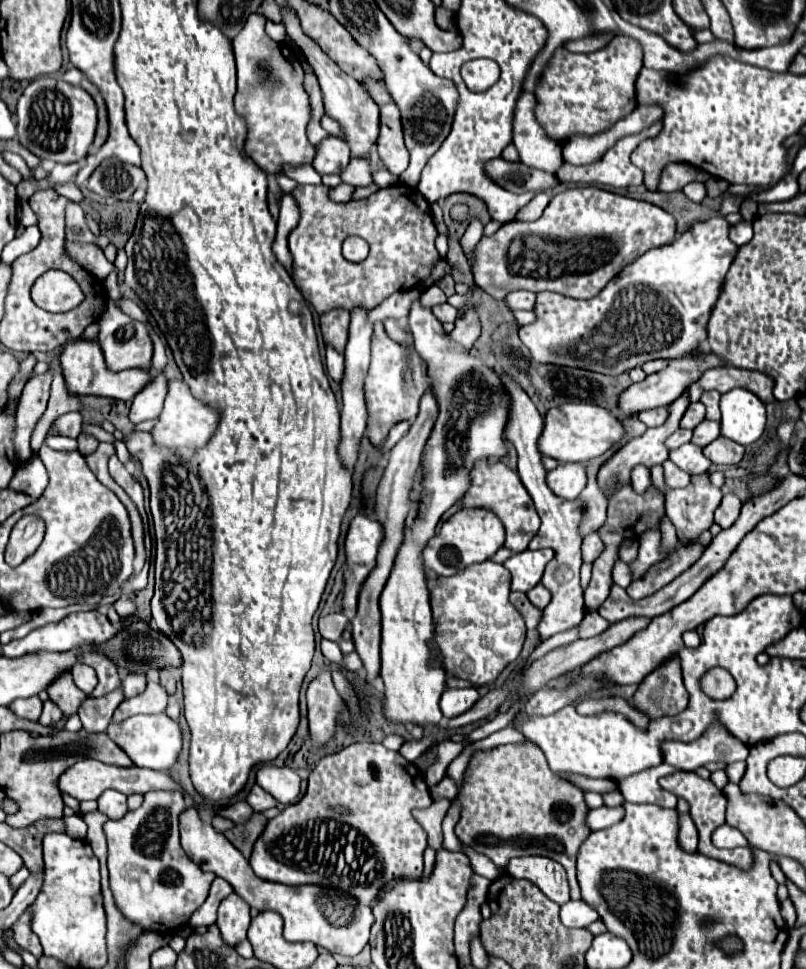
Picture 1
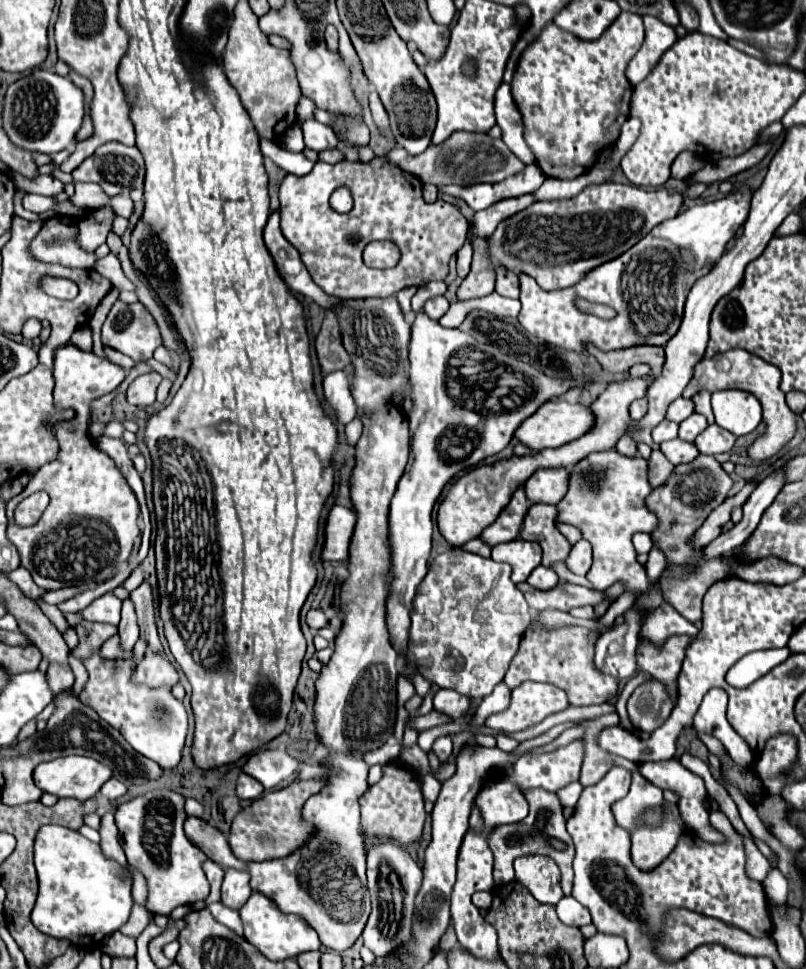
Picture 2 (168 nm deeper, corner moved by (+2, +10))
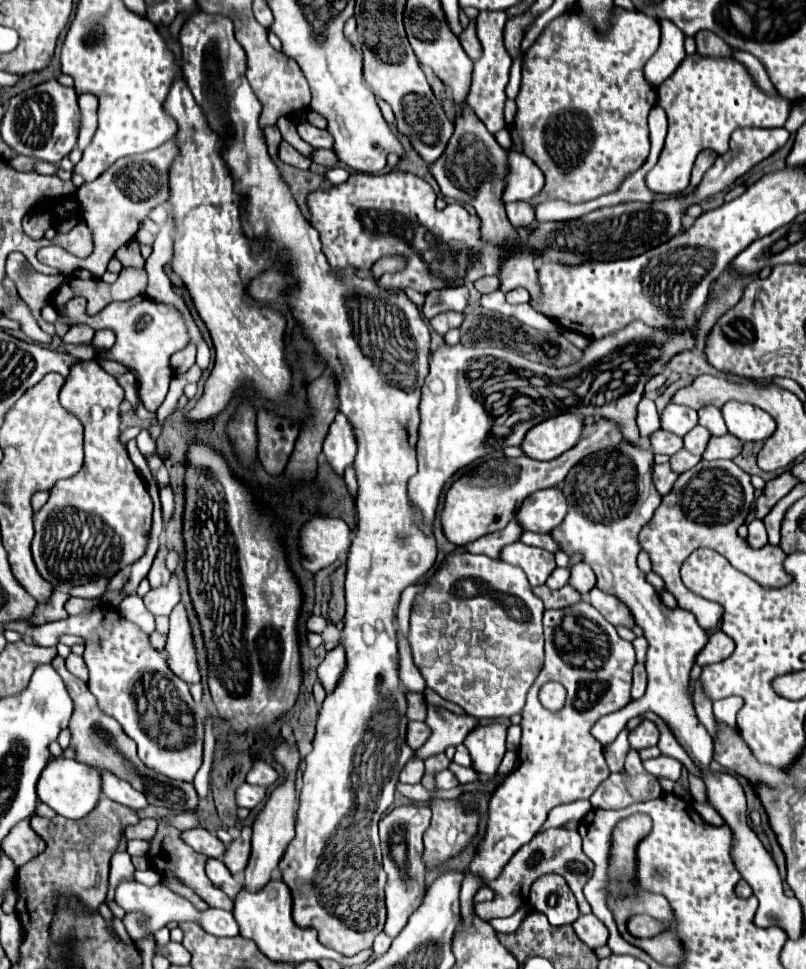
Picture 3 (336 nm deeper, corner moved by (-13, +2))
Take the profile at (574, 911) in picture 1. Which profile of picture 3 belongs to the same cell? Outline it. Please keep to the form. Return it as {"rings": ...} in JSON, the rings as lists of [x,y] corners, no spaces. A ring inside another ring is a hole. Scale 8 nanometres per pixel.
{"rings":[[[594,914],[580,916],[572,924],[572,928],[578,934],[578,938],[592,950],[596,950],[608,942],[608,928],[604,928],[604,924]]]}

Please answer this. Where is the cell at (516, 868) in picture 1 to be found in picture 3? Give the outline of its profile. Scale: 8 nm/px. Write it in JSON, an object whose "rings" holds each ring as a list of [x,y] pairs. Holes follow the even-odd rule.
{"rings":[[[542,876],[536,880],[530,890],[530,904],[542,912],[552,926],[572,924],[576,916],[580,916],[576,898],[560,876]]]}

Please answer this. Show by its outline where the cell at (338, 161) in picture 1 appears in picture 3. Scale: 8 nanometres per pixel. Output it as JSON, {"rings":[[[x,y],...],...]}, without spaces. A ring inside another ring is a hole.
{"rings":[[[298,122],[298,136],[312,148],[332,148],[332,136],[326,130],[312,126],[310,122]]]}

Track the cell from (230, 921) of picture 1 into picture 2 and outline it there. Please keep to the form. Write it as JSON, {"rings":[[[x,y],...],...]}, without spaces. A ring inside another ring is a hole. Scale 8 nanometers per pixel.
{"rings":[[[227,870],[223,888],[221,888],[221,904],[225,904],[231,910],[239,910],[251,896],[249,886],[249,874],[239,870]]]}

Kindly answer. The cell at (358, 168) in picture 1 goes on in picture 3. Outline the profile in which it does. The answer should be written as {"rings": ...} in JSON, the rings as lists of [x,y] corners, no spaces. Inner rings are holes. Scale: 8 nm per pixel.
{"rings":[[[322,148],[312,150],[310,160],[312,160],[312,162],[316,162],[316,164],[320,164],[320,166],[326,166],[326,168],[332,168],[332,166],[336,166],[336,164],[338,164],[336,154],[332,154],[330,150],[322,150]]]}

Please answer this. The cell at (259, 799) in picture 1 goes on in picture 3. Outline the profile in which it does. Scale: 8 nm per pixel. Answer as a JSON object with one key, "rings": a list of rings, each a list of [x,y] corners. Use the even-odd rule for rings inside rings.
{"rings":[[[242,784],[236,788],[236,804],[238,808],[256,808],[262,800],[266,798],[266,788],[252,786],[252,784]]]}

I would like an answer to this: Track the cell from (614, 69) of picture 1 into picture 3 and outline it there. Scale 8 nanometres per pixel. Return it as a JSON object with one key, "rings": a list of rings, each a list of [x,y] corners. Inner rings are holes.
{"rings":[[[574,6],[572,10],[564,12],[556,20],[552,20],[544,28],[544,32],[536,38],[536,42],[524,52],[524,58],[522,58],[522,86],[520,86],[520,94],[516,96],[516,116],[514,116],[512,128],[518,132],[518,136],[522,140],[524,154],[530,160],[534,160],[534,164],[542,170],[542,174],[546,178],[546,184],[540,190],[540,194],[536,194],[534,198],[528,200],[530,206],[538,206],[538,204],[542,204],[546,200],[564,200],[564,202],[570,202],[570,204],[580,204],[580,202],[594,200],[598,196],[604,196],[604,194],[610,194],[610,192],[618,190],[618,186],[622,184],[622,180],[630,172],[636,172],[644,164],[644,160],[648,156],[648,150],[650,150],[646,118],[648,118],[650,108],[656,104],[656,88],[652,84],[648,84],[648,80],[644,76],[644,64],[656,52],[658,44],[660,44],[660,24],[658,24],[656,18],[646,16],[644,12],[638,12],[638,10],[630,12],[630,10],[624,10],[624,8],[616,6],[612,10],[612,24],[610,24],[610,28],[606,32],[598,32],[592,26],[592,20],[588,20],[588,16],[584,16],[578,10],[578,6]]]}

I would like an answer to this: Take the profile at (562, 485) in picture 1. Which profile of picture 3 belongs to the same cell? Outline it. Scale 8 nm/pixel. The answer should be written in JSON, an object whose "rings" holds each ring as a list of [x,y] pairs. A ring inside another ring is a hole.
{"rings":[[[546,488],[546,490],[534,492],[532,496],[528,496],[528,500],[522,502],[522,506],[516,512],[516,522],[520,524],[522,530],[552,532],[566,516],[566,510],[568,510],[568,504],[564,504],[564,494],[560,492],[560,488]]]}

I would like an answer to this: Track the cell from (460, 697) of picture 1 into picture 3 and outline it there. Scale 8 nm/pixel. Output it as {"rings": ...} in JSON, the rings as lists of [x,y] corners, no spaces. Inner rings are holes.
{"rings":[[[426,704],[426,726],[430,728],[430,736],[424,742],[422,748],[414,752],[414,758],[426,760],[430,756],[436,756],[444,752],[448,746],[458,746],[468,736],[468,730],[476,726],[478,720],[472,720],[472,716],[456,716],[446,708]]]}

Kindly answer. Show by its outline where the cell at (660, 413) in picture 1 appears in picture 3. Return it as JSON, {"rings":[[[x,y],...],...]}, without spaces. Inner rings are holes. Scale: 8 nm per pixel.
{"rings":[[[648,398],[640,400],[636,422],[638,422],[642,438],[648,438],[652,432],[656,432],[660,428],[660,418],[656,412],[656,404],[652,400],[648,400]]]}

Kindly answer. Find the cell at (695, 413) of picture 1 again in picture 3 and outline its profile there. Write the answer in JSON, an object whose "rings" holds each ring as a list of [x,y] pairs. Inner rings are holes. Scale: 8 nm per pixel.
{"rings":[[[668,404],[660,414],[660,428],[668,430],[676,436],[684,436],[686,432],[690,432],[696,426],[696,416],[698,414],[692,408]]]}

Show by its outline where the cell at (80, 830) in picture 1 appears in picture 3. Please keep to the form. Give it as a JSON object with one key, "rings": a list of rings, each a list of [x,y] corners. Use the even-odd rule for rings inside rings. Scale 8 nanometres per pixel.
{"rings":[[[148,869],[146,871],[136,870],[134,872],[134,878],[138,882],[152,887],[161,881],[161,876],[154,870]]]}

